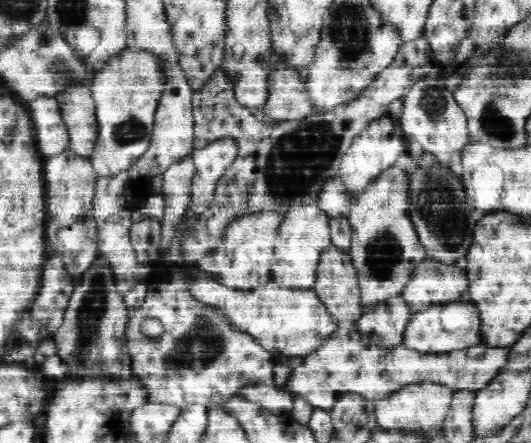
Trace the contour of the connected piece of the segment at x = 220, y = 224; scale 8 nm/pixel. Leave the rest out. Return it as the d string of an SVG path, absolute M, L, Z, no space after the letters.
M422 33L416 39L403 42L392 63L356 100L330 111L318 110L302 119L270 124L258 121L245 105L238 105L234 79L220 65L214 75L208 77L204 87L194 93L193 147L200 149L216 139L232 138L238 146L238 153L225 176L221 177L210 208L201 213L193 232L185 238L182 245L185 264L196 263L210 253L219 244L228 222L242 213L277 210L285 214L315 202L326 180L339 173L342 156L353 139L374 119L386 115L388 105L402 98L404 91L415 81L440 74L441 66L434 58L428 38Z

